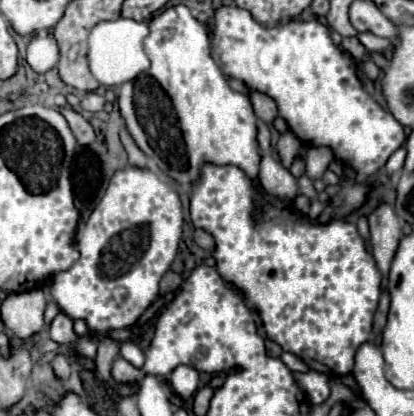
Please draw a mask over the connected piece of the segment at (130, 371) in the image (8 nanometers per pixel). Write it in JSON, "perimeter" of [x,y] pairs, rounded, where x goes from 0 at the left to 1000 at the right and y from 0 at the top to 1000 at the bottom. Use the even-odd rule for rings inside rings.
{"perimeter":[[[280,861],[275,880],[271,880],[271,904],[285,918],[329,918],[329,913],[348,909],[348,899],[333,899],[333,889],[319,875],[309,875],[304,865],[295,865],[295,861]]]}

